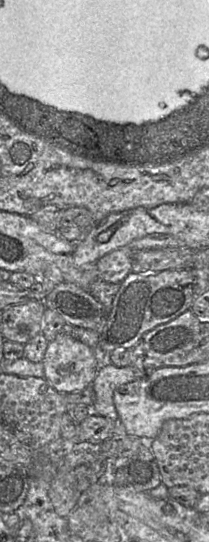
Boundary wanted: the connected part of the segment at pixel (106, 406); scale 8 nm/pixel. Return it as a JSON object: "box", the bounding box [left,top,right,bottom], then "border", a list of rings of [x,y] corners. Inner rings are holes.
{"box":[91,360,139,422],"border":[[[107,360],[100,366],[91,384],[95,392],[95,401],[92,405],[91,414],[119,422],[119,416],[113,401],[114,391],[118,387],[138,378],[139,372],[133,366],[116,367]]]}

